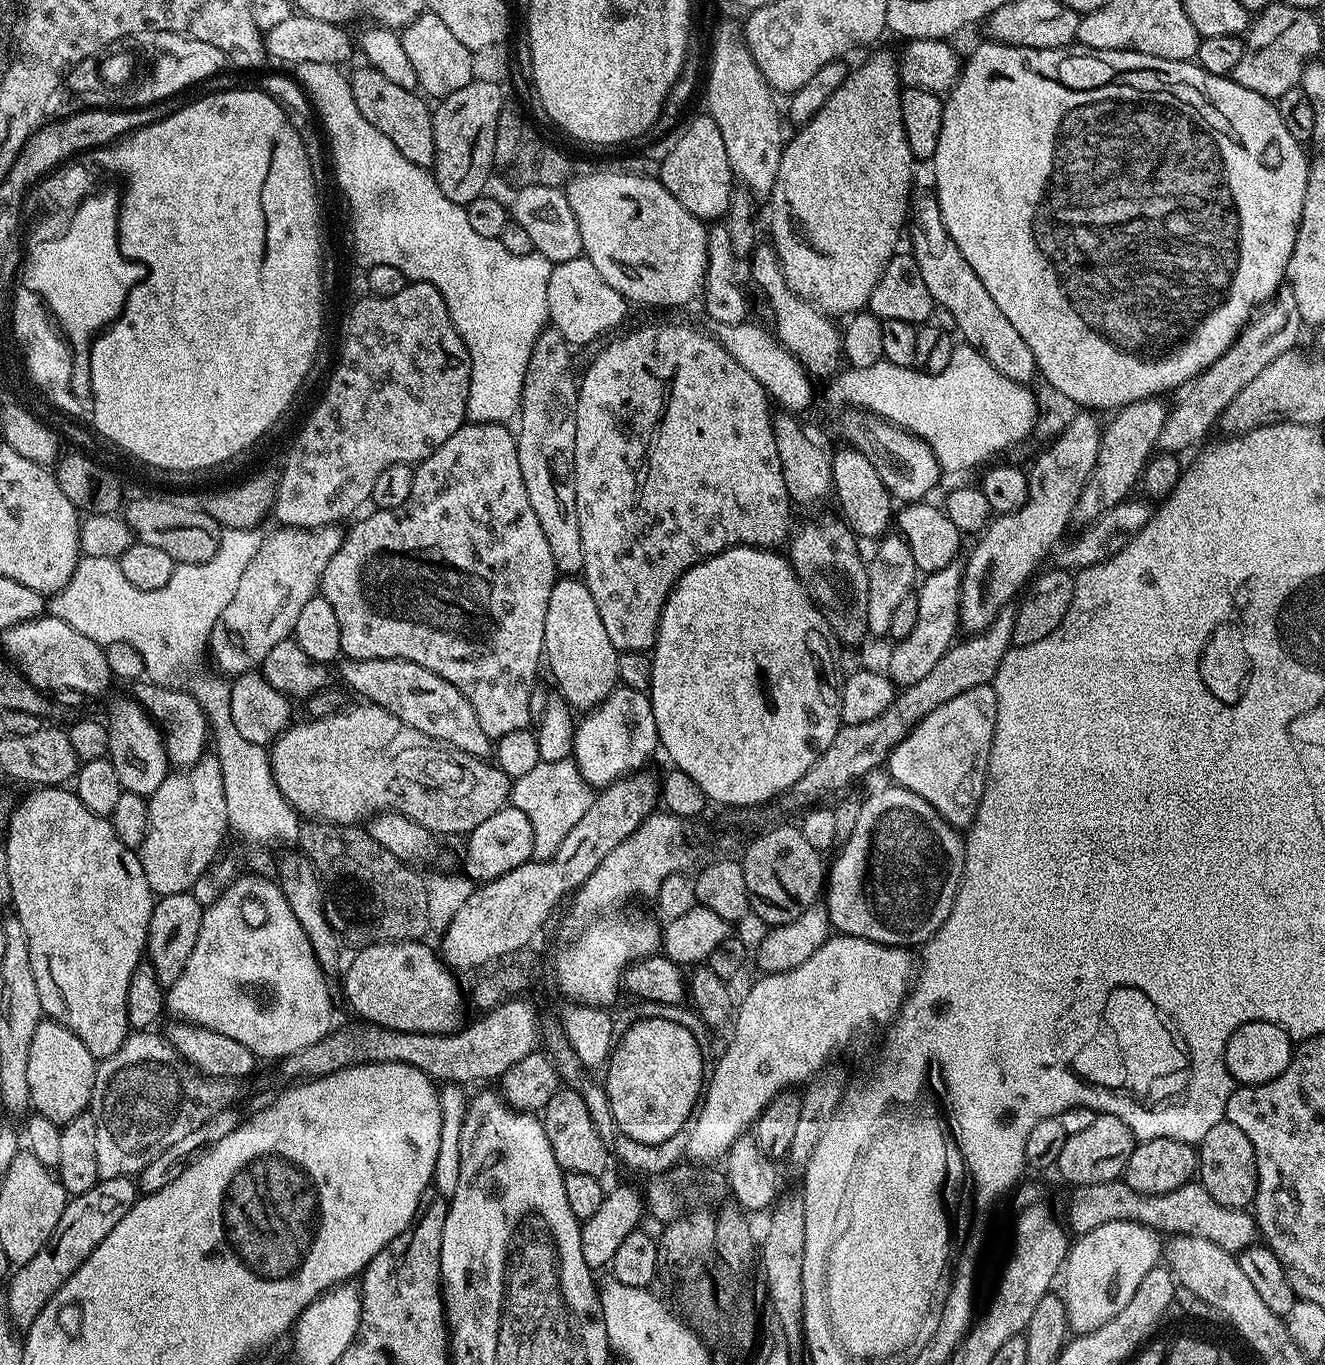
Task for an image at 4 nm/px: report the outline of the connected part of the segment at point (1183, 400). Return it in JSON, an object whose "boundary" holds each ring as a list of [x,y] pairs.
{"boundary":[[[1281,286],[1276,295],[1244,325],[1244,329],[1236,335],[1235,342],[1229,346],[1226,352],[1206,370],[1199,372],[1193,380],[1188,381],[1186,387],[1179,393],[1179,396],[1181,395],[1180,401],[1176,405],[1173,403],[1168,411],[1166,422],[1162,424],[1162,430],[1158,433],[1156,448],[1162,452],[1184,454],[1187,448],[1194,447],[1211,428],[1215,429],[1217,427],[1219,418],[1226,410],[1226,406],[1230,406],[1230,402],[1234,402],[1237,394],[1256,375],[1262,374],[1262,370],[1266,370],[1266,366],[1270,366],[1270,362],[1274,362],[1274,358],[1293,351],[1297,347],[1296,339],[1300,336],[1300,328],[1302,329],[1302,321],[1298,314],[1298,302],[1294,299],[1291,288]]]}

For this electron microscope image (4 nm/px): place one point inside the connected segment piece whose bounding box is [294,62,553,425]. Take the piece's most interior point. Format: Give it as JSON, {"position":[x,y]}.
{"position":[497,300]}

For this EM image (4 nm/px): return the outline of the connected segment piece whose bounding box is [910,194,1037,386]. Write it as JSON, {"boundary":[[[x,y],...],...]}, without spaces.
{"boundary":[[[917,195],[910,204],[910,232],[912,228],[912,248],[910,255],[918,262],[918,270],[922,270],[922,279],[926,281],[926,290],[930,290],[933,305],[950,310],[954,314],[956,332],[964,335],[963,339],[977,348],[985,358],[1006,378],[1028,386],[1037,375],[1034,354],[1030,354],[1030,346],[998,305],[990,298],[986,286],[982,286],[982,278],[970,270],[970,262],[962,258],[962,250],[954,246],[954,238],[946,230],[946,222],[942,222],[942,210],[938,206],[935,195]]]}

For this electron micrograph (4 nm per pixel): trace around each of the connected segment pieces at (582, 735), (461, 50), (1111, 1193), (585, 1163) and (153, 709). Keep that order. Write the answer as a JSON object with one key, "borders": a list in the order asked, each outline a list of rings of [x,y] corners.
{"borders":[[[[618,686],[597,708],[585,711],[581,716],[584,717],[581,720],[579,717],[576,732],[572,736],[571,759],[575,761],[582,778],[592,790],[604,789],[615,780],[622,780],[634,772],[641,771],[647,765],[644,763],[651,758],[652,751],[657,751],[656,723],[648,692]]],[[[425,10],[423,14],[413,22],[408,24],[399,33],[402,42],[402,50],[406,50],[406,58],[410,58],[410,66],[414,66],[416,83],[419,91],[425,97],[443,98],[454,94],[454,90],[462,90],[472,79],[471,58],[472,51],[454,34],[450,34],[450,29],[432,12]]],[[[1121,1178],[1086,1184],[1073,1192],[1076,1193],[1068,1200],[1066,1224],[1073,1233],[1076,1231],[1077,1237],[1098,1230],[1098,1226],[1106,1226],[1106,1222],[1138,1222],[1147,1228],[1155,1228],[1161,1234],[1206,1238],[1206,1242],[1214,1242],[1214,1246],[1222,1246],[1222,1250],[1233,1254],[1252,1247],[1258,1240],[1258,1229],[1251,1211],[1218,1206],[1199,1182],[1178,1186],[1178,1190],[1170,1190],[1170,1194],[1142,1194]]],[[[564,1086],[546,1102],[542,1113],[546,1138],[550,1138],[550,1150],[554,1150],[554,1158],[558,1158],[558,1166],[565,1172],[586,1174],[597,1178],[603,1177],[608,1168],[610,1148],[598,1134],[594,1126],[594,1118],[590,1118],[590,1110],[584,1099],[573,1088]]],[[[139,680],[133,683],[131,697],[153,721],[160,727],[165,740],[164,749],[168,751],[168,763],[177,769],[185,770],[198,763],[205,755],[204,744],[210,729],[207,716],[201,709],[193,693],[172,688],[169,685],[155,684],[149,680]]]]}

